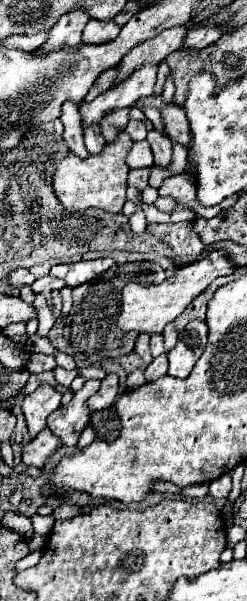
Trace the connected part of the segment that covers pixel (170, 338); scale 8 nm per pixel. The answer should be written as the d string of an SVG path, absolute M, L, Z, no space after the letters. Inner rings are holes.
M169 322L169 324L165 326L163 336L165 336L165 350L171 350L171 346L179 340L179 332L177 332L177 328L175 328L173 322Z

